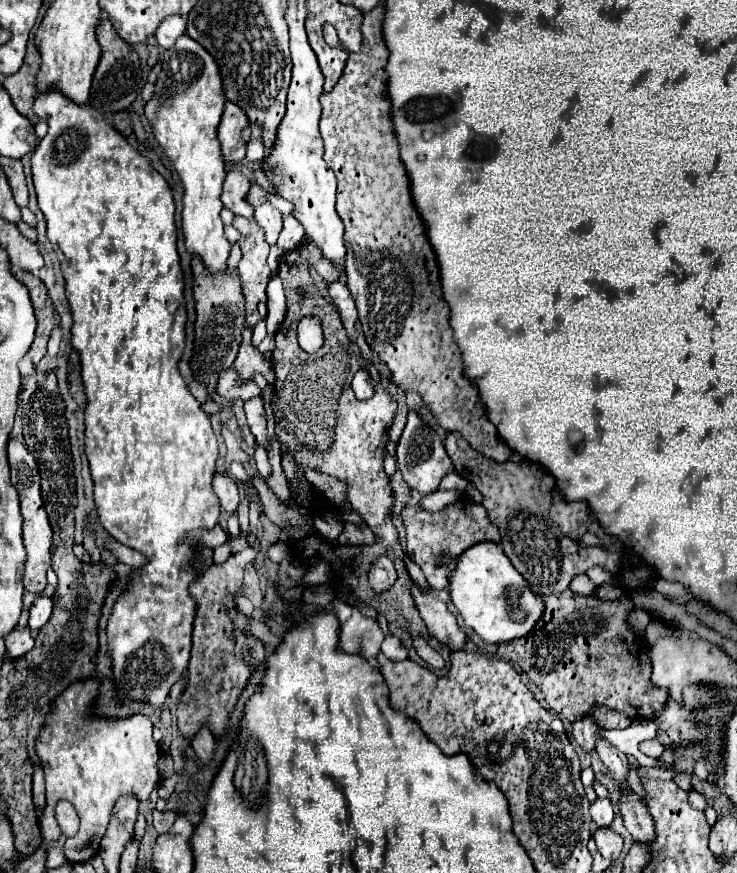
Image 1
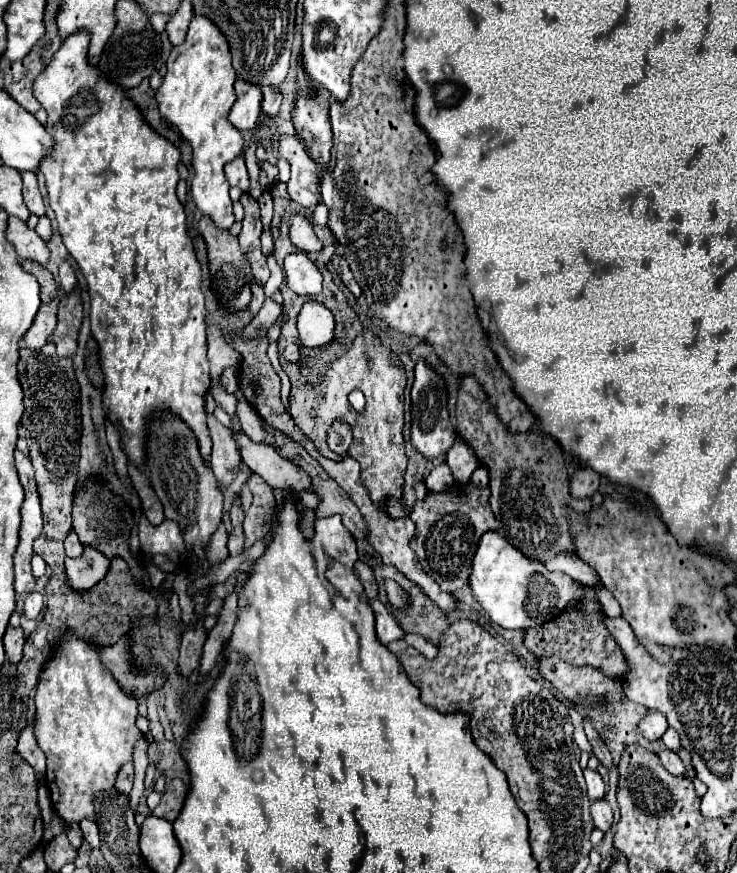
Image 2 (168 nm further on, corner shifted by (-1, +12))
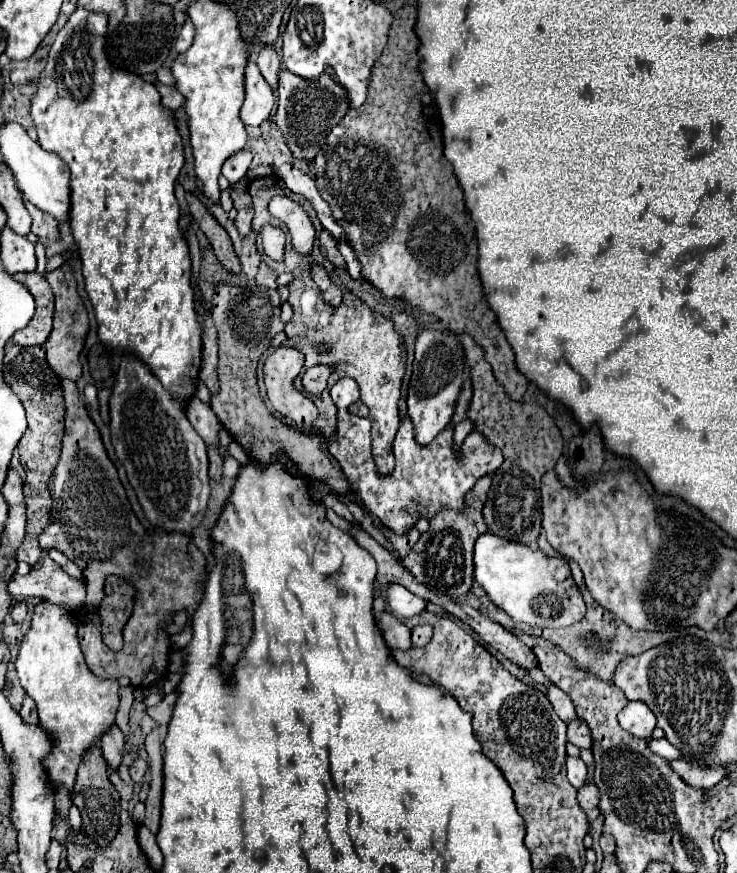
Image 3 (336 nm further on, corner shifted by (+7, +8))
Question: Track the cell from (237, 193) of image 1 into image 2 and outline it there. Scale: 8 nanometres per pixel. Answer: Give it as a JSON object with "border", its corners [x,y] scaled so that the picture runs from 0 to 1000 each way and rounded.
{"border":[[[319,181],[316,186],[305,188],[305,204],[311,206],[313,213],[327,215],[330,220],[338,220],[341,206],[338,206],[335,190],[332,190],[332,183],[330,183],[330,181]]]}

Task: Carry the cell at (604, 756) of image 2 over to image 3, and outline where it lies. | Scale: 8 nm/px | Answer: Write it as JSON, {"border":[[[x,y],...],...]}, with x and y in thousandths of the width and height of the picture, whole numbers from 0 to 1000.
{"border":[[[780,825],[769,829],[769,848],[777,850],[783,857],[802,857],[802,838],[794,825]]]}

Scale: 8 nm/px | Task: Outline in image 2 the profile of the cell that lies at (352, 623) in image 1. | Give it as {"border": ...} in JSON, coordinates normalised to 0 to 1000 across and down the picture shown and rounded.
{"border":[[[506,687],[503,696],[509,701],[509,722],[512,722],[512,731],[517,738],[528,738],[528,735],[550,729],[550,724],[536,712],[536,708],[528,703],[528,699],[514,687]]]}

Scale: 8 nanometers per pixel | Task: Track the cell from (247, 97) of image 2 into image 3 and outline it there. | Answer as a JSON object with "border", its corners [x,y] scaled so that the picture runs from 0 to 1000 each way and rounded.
{"border":[[[341,66],[332,80],[332,117],[327,124],[327,137],[332,144],[351,144],[360,140],[373,121],[373,108],[354,87],[346,69]]]}

